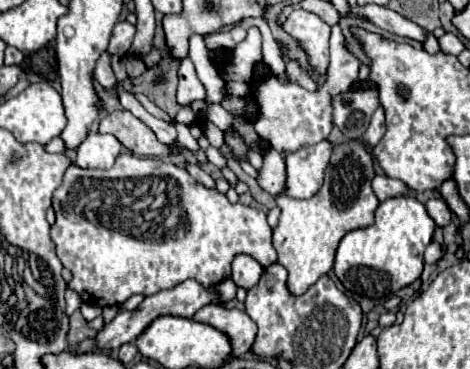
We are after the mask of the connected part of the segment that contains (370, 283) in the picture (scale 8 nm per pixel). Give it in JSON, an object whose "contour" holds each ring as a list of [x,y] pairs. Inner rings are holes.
{"contour":[[[388,199],[378,205],[374,225],[354,229],[342,237],[334,259],[334,273],[348,291],[370,299],[386,299],[422,275],[422,253],[432,241],[434,229],[436,223],[418,199]]]}

